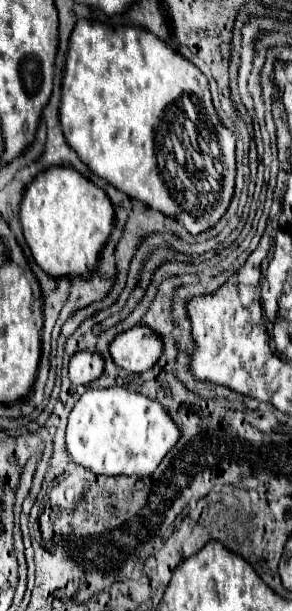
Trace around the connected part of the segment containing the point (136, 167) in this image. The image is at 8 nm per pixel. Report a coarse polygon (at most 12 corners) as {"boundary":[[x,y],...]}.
{"boundary":[[77,21],[61,129],[131,199],[213,227],[237,137],[207,77]]}

